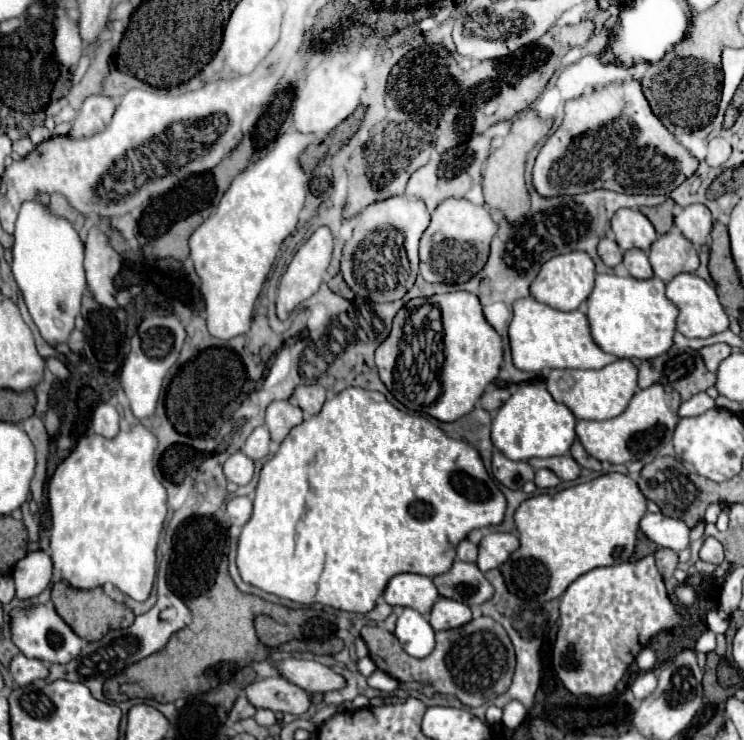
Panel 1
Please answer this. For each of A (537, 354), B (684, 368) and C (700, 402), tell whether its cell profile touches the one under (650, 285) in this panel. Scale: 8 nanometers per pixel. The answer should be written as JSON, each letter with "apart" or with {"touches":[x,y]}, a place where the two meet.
{"A":{"touches":[595,342]},"B":{"touches":[657,356]},"C":"apart"}

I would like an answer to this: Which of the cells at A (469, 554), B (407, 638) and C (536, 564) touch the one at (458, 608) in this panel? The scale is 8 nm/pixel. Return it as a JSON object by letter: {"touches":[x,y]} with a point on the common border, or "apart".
{"A":"apart","B":{"touches":[429,624]},"C":"apart"}

